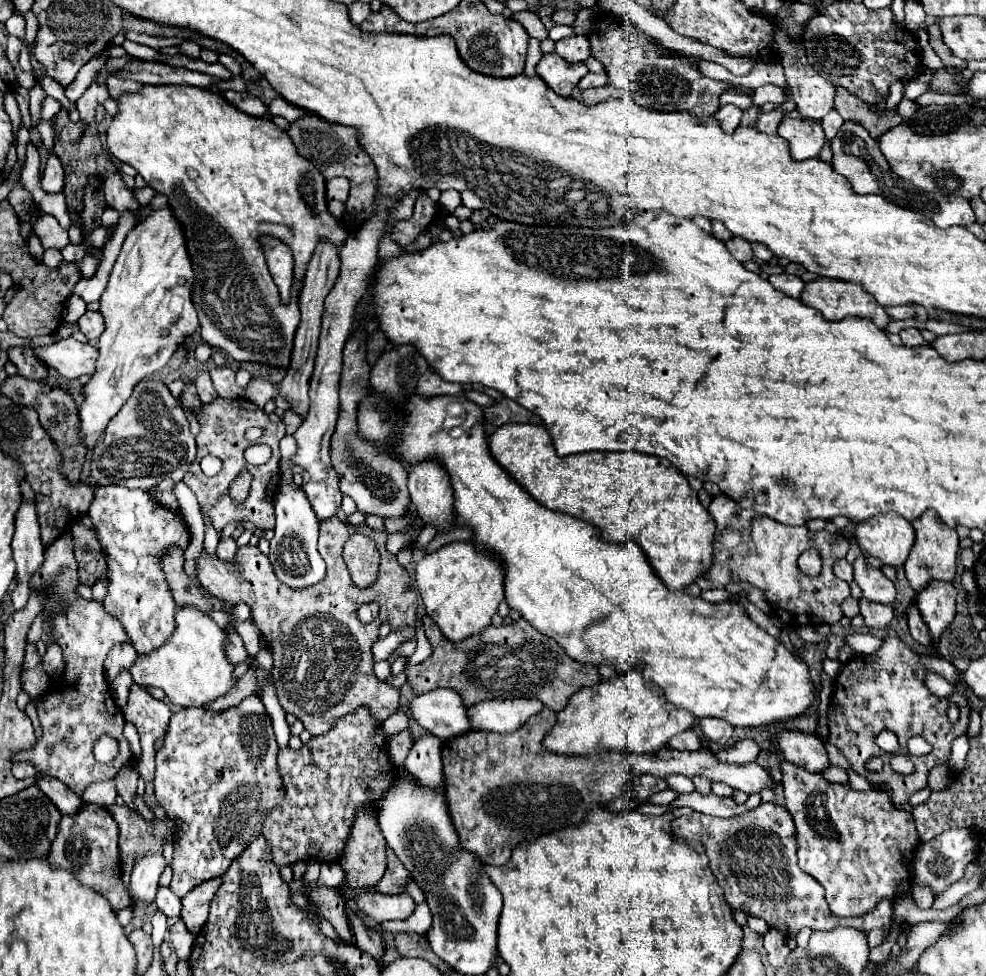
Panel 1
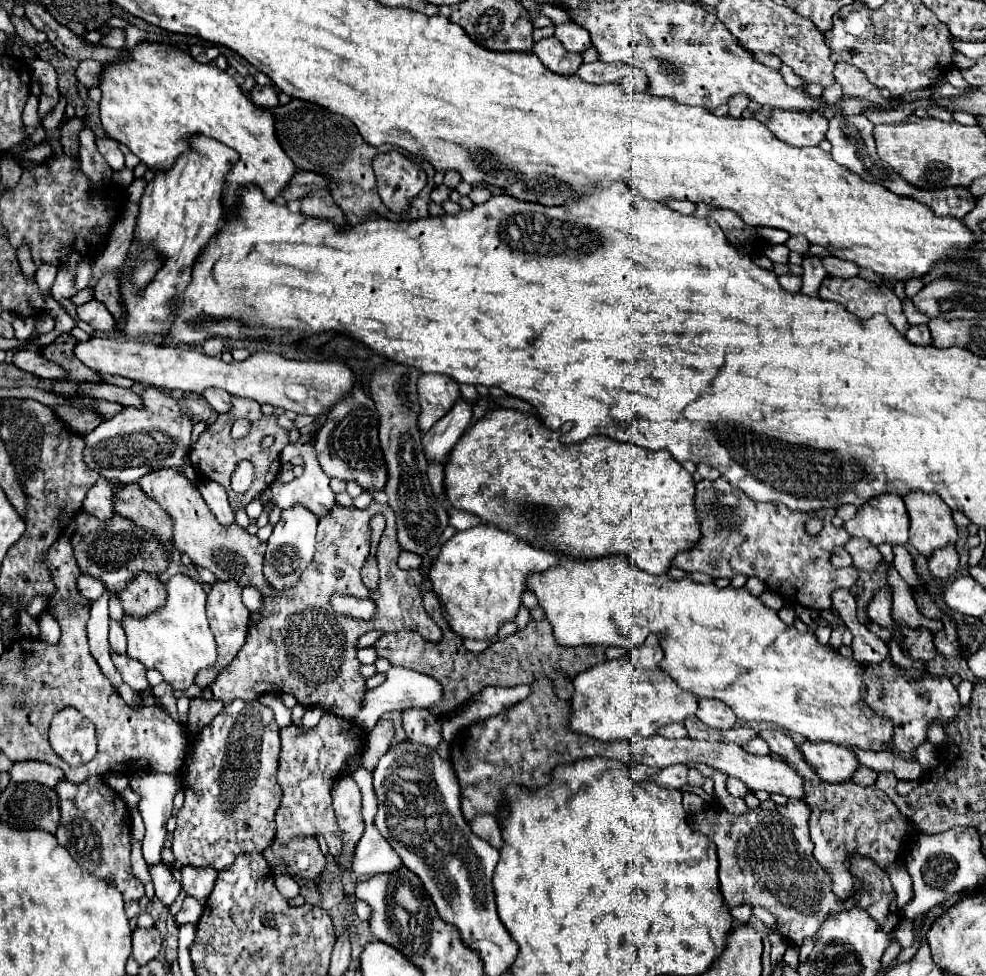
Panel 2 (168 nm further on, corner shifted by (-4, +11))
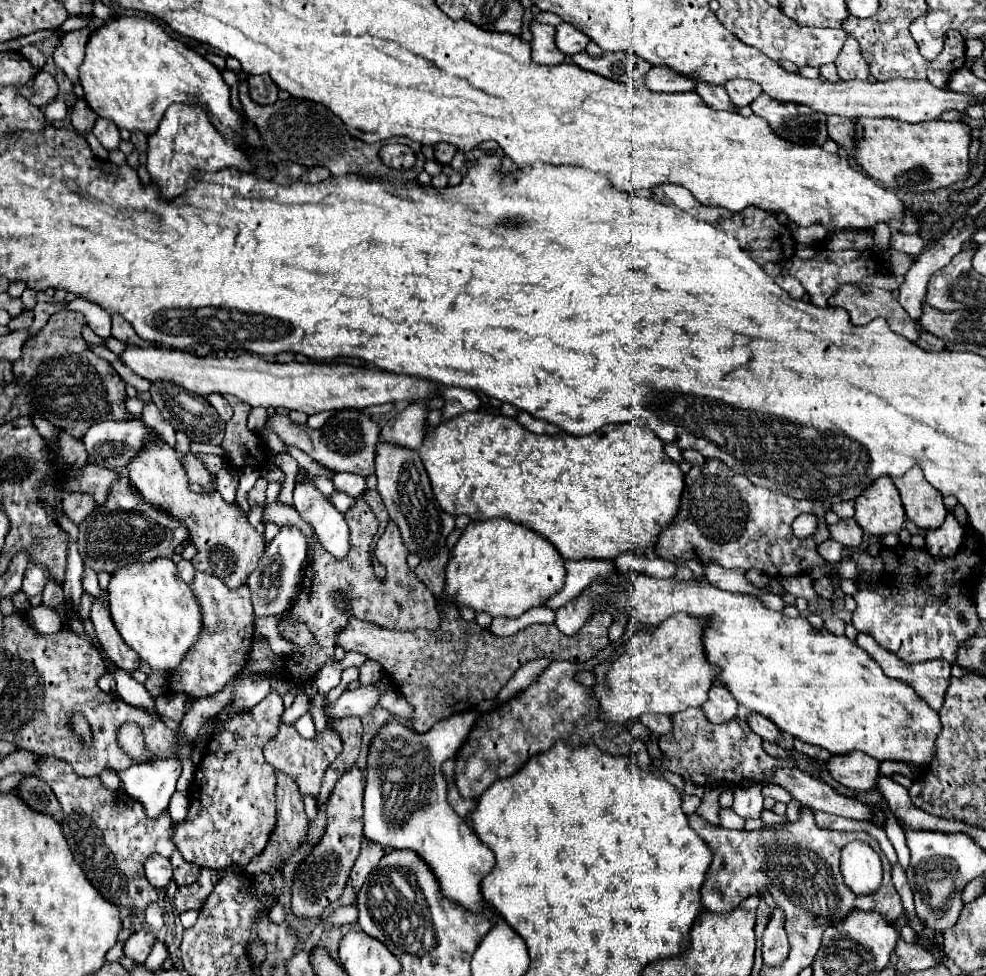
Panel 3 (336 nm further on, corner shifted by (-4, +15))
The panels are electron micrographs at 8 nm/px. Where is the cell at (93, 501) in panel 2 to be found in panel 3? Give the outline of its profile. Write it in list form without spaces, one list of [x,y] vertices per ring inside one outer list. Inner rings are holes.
[[[63,491],[63,495],[61,495],[61,505],[63,505],[63,511],[75,523],[81,523],[97,507],[95,505],[95,499],[93,497],[87,497],[87,493],[67,493],[67,491]]]

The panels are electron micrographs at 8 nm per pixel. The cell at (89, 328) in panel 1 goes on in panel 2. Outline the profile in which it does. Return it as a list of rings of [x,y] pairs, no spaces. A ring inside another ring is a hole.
[[[95,299],[77,307],[77,315],[79,315],[81,321],[89,323],[97,331],[111,331],[115,327],[115,321],[113,321],[111,313],[107,313],[107,309]]]

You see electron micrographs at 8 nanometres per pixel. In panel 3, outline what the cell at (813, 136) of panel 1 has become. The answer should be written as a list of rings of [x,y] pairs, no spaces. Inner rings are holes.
[[[763,93],[751,103],[751,109],[787,141],[801,145],[823,145],[827,139],[825,115],[809,109],[807,105],[781,103]]]

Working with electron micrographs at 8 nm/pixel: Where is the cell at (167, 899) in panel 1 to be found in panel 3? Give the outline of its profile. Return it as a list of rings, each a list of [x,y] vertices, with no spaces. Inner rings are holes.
[[[151,855],[144,864],[144,873],[149,879],[149,883],[155,887],[155,889],[167,889],[167,885],[171,883],[173,879],[173,867],[171,867],[171,861],[167,857],[161,857],[161,855]]]

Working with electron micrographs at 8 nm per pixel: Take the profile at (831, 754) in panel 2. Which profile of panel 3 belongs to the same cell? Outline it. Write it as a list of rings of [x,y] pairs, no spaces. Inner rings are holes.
[[[865,753],[831,755],[831,759],[827,759],[827,771],[847,789],[871,791],[879,775],[879,761]]]

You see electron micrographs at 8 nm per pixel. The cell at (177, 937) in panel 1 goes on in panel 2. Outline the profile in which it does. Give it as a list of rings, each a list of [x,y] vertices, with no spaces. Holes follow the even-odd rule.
[[[187,895],[185,901],[183,901],[181,911],[177,913],[177,923],[179,925],[183,925],[183,923],[197,923],[201,913],[203,913],[203,903],[199,903],[199,901],[195,901],[193,897]]]

